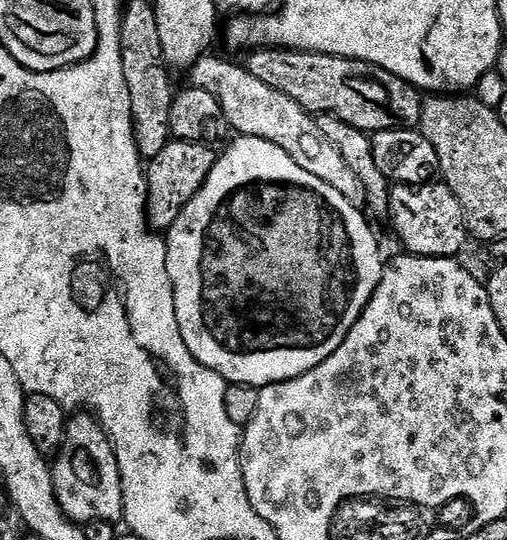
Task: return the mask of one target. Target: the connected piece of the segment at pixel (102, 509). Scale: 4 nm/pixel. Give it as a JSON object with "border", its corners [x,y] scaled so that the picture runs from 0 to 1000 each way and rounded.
{"border":[[[156,763],[134,772],[124,826],[105,850],[101,880],[124,952],[142,967],[170,970],[207,963],[235,970],[245,965],[243,883],[219,811],[185,767]]]}

